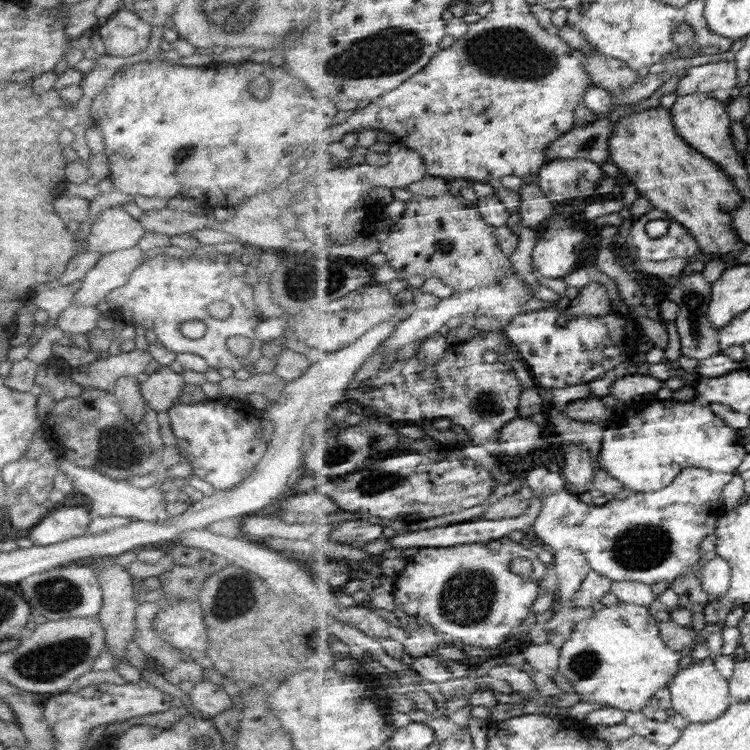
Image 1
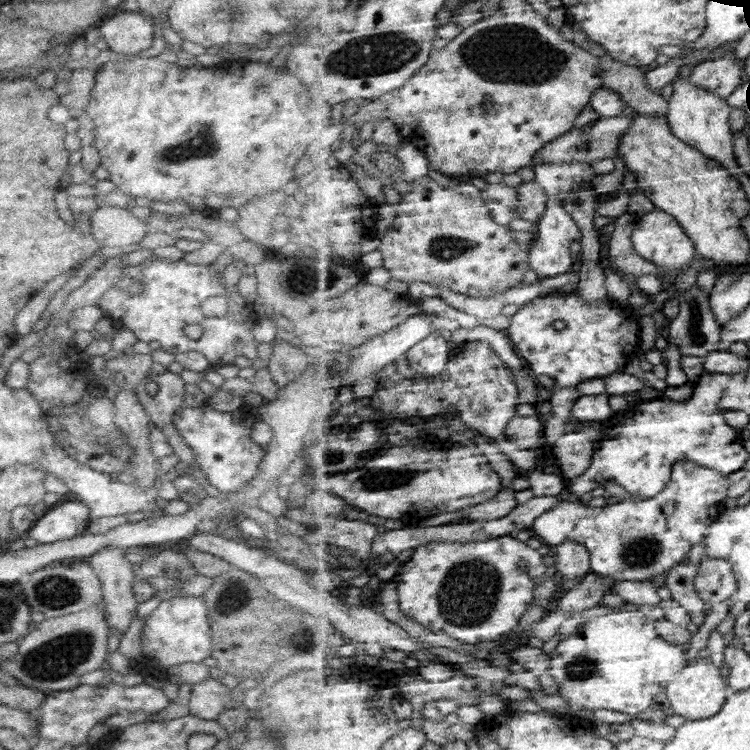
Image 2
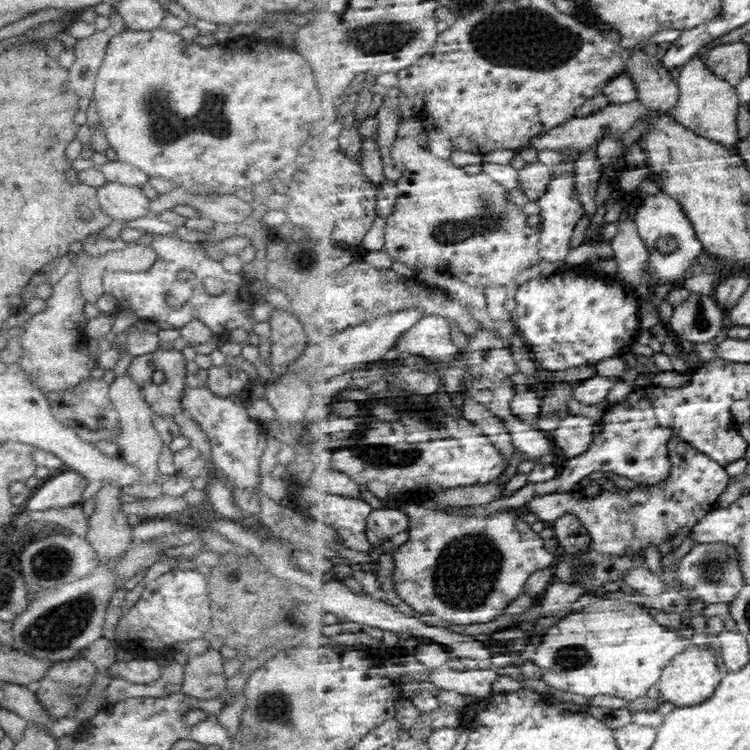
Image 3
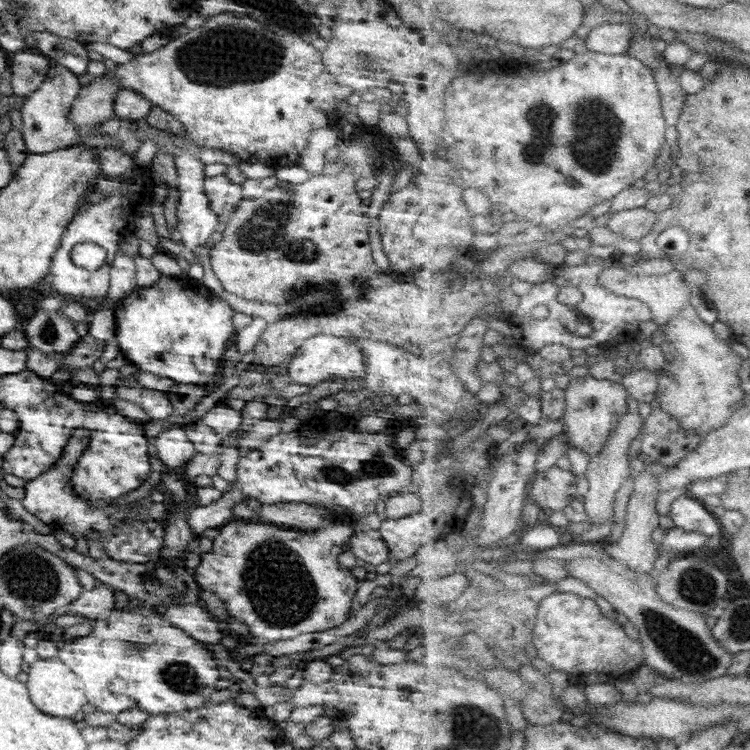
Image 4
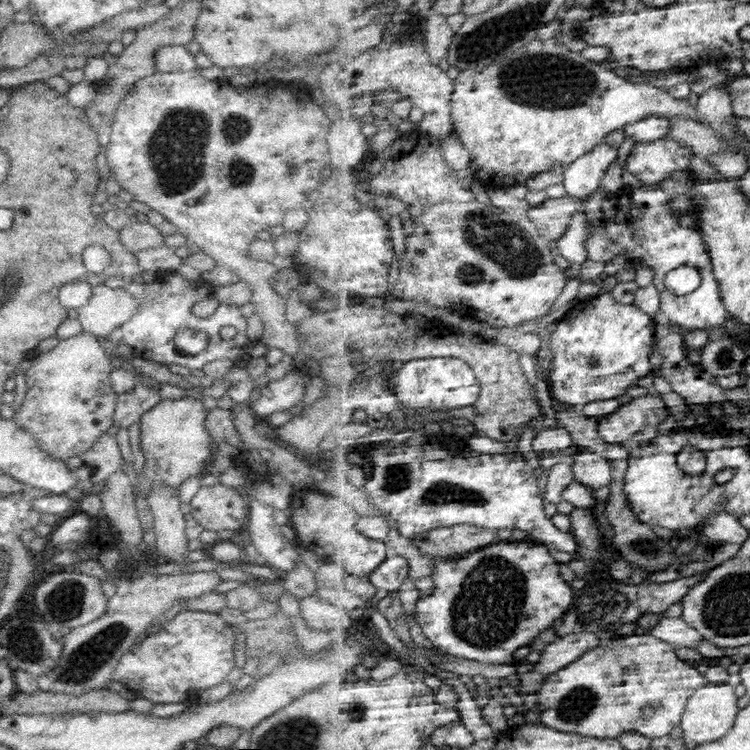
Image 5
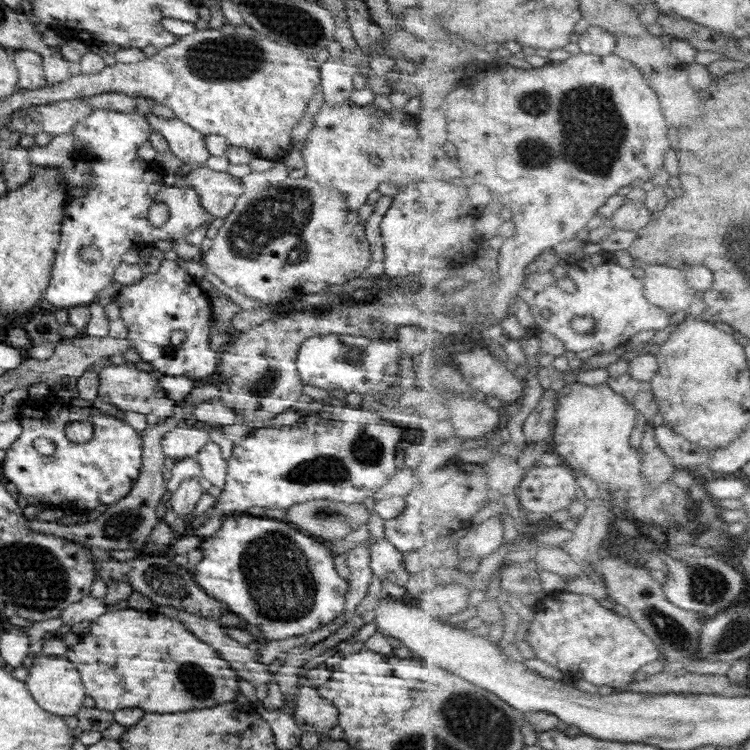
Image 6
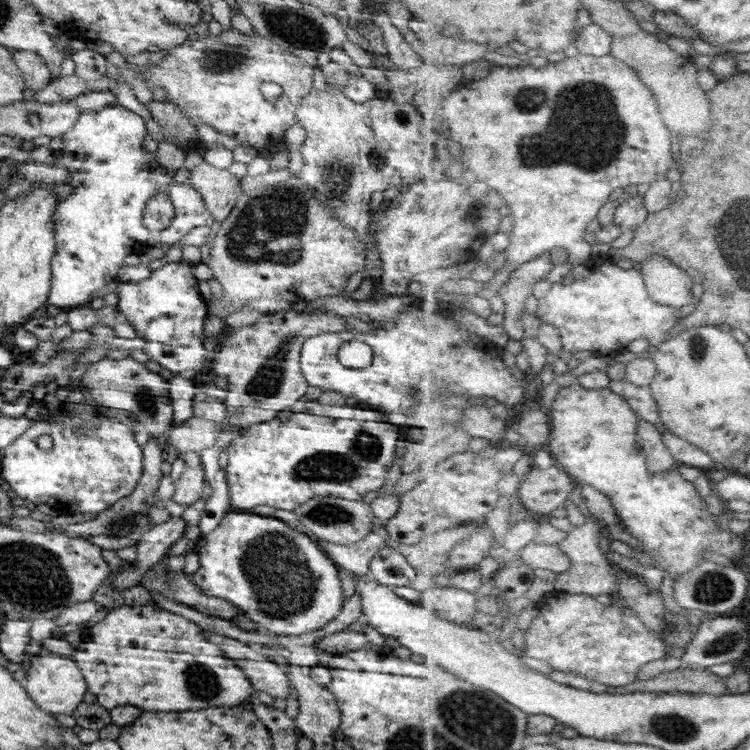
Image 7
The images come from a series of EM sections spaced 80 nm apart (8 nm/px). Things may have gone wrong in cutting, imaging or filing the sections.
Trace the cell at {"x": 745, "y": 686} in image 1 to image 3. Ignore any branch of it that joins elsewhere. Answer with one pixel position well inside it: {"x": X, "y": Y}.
{"x": 735, "y": 652}

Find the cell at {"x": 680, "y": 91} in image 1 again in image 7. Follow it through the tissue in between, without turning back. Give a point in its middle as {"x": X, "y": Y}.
{"x": 33, "y": 76}

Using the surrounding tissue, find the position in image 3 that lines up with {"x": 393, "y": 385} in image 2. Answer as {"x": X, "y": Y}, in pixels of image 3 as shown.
{"x": 394, "y": 366}

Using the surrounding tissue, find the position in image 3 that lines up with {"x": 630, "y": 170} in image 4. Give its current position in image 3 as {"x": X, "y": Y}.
{"x": 125, "y": 145}

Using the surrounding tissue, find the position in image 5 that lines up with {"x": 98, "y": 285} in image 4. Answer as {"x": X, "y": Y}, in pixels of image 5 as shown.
{"x": 673, "y": 310}

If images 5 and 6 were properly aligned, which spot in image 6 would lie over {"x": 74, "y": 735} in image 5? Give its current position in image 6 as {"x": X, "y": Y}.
{"x": 691, "y": 718}

